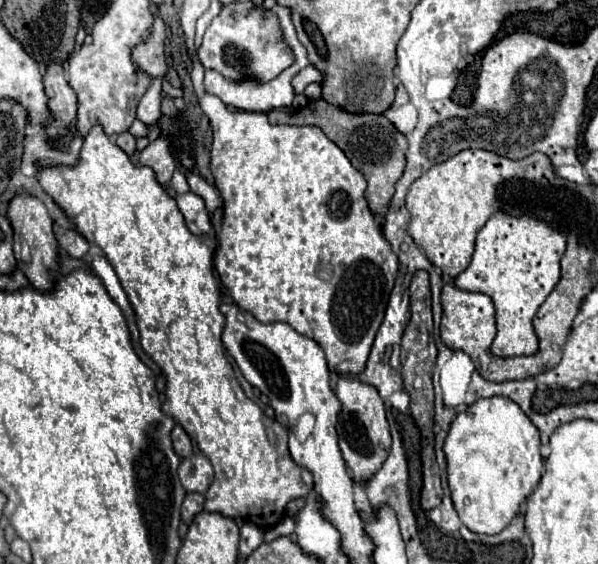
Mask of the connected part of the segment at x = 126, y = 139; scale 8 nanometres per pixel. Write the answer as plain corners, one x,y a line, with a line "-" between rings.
129,131
119,133
119,137
115,137
115,143
117,143
129,157
135,155
135,137
133,137

